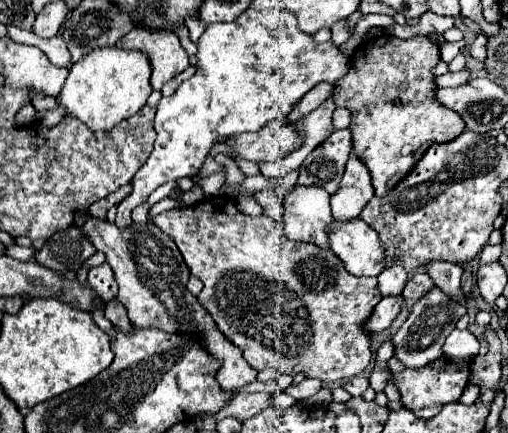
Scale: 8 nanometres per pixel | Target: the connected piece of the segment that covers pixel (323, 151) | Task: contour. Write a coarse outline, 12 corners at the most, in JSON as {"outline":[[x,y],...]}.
{"outline":[[333,131],[299,167],[297,185],[335,195],[351,131]]}

